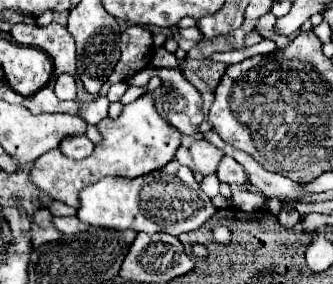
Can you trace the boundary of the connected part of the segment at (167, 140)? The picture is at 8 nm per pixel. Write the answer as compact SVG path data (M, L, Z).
M150 93L138 97L134 103L124 105L118 119L102 119L98 125L102 141L96 143L90 157L82 161L74 161L64 157L58 149L44 153L38 161L34 161L30 169L30 181L52 199L58 199L66 205L78 207L80 189L100 181L106 175L118 177L140 177L150 171L162 169L166 163L174 159L174 153L180 145L180 135L170 123L156 111L154 97Z

